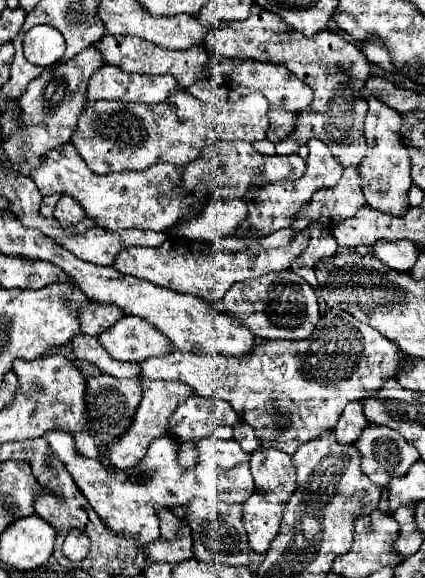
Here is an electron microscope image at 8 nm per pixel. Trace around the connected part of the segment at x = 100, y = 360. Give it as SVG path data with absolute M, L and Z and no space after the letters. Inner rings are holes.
M77 335L77 339L71 343L71 347L73 347L73 353L77 355L77 359L89 361L113 377L139 377L141 375L141 367L137 363L121 363L121 361L111 359L111 355L107 355L103 345L95 337Z

